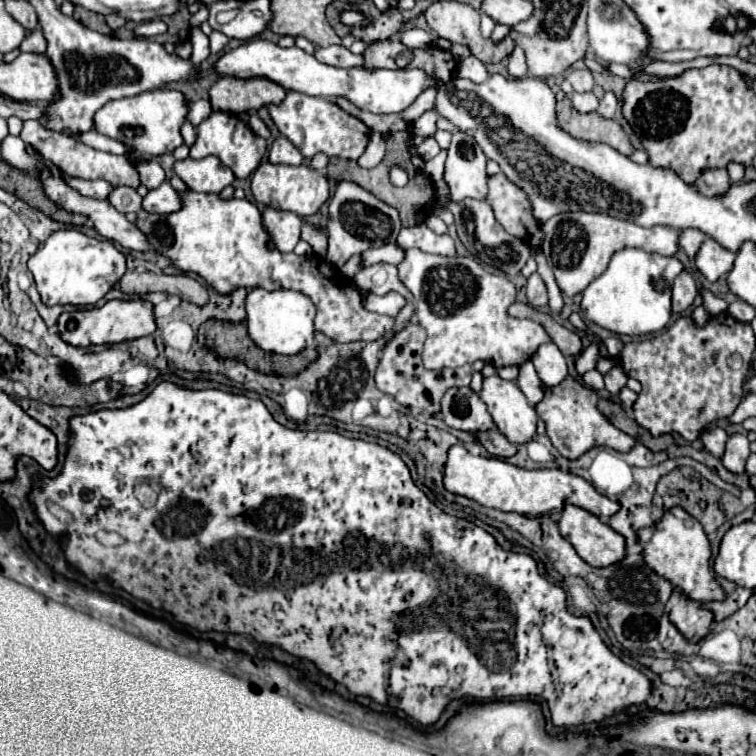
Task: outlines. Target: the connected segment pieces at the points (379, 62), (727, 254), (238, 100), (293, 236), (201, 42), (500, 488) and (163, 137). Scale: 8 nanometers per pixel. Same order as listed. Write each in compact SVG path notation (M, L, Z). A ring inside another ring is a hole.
M387 39L377 41L367 47L365 51L365 67L385 67L385 69L397 69L395 57L405 49L405 45L399 39Z
M705 239L699 253L697 253L697 257L695 257L697 269L711 283L725 277L733 269L733 261L735 261L735 253L721 247L721 245L717 245L717 241L713 241L713 239Z
M221 77L209 91L213 111L245 113L285 99L285 89L265 77Z
M267 207L263 211L263 227L269 233L269 249L291 253L299 241L301 219L289 211L275 211Z
M191 29L191 43L193 43L193 51L191 51L191 63L199 65L209 57L209 39L203 35L203 31Z
M453 445L449 449L443 483L447 491L469 497L485 507L493 507L501 511L515 511L527 517L561 513L563 507L571 503L607 521L611 515L615 515L621 509L617 501L601 495L589 481L585 481L579 475L567 473L561 469L523 469L523 467L511 465L505 459L475 457L463 445Z
M155 89L149 93L141 93L137 97L123 97L117 101L109 101L97 111L95 125L97 131L113 137L127 147L133 147L141 155L159 157L165 153L173 153L177 147L183 145L181 127L189 115L189 101L181 91L171 89Z

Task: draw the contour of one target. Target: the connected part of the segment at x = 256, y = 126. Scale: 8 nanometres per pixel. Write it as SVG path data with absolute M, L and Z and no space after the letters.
M251 111L251 113L249 113L249 117L251 117L251 119L249 119L249 127L253 129L253 133L257 133L257 135L259 135L259 137L263 137L263 139L269 139L269 135L271 135L271 133L269 133L267 125L259 119L259 115L257 115L255 111Z

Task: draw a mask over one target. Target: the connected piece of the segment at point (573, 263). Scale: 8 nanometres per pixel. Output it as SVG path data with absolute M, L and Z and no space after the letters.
M585 211L559 213L549 221L545 221L543 229L545 229L545 241L541 245L541 251L555 273L559 289L567 297L581 293L593 279L605 273L613 253L625 247L639 247L639 249L645 249L647 253L673 257L679 249L679 235L681 235L677 229L671 229L671 227L645 229L635 225L633 221L623 221L609 215L585 213Z

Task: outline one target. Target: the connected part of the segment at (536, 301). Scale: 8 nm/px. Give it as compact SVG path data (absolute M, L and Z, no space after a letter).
M533 273L527 281L527 299L533 307L539 307L539 305L547 305L547 287L541 279L539 273Z

